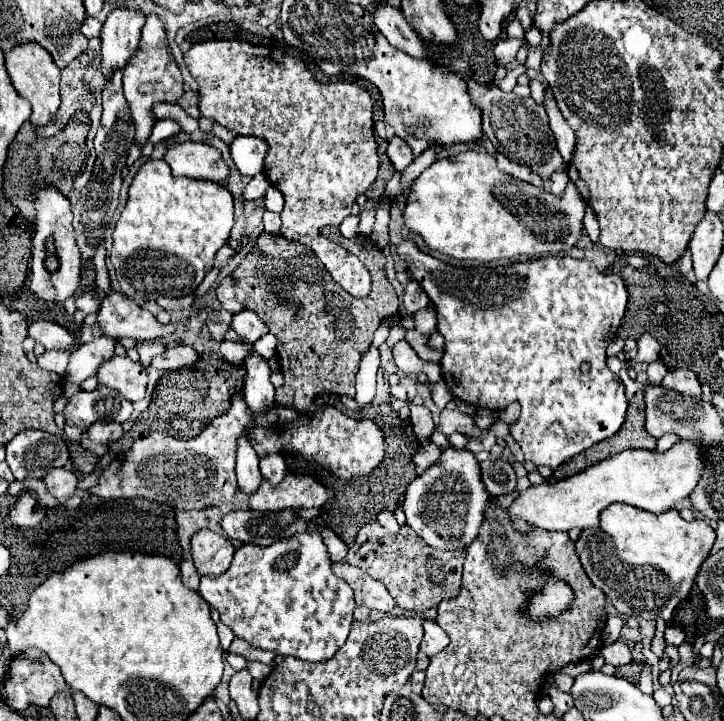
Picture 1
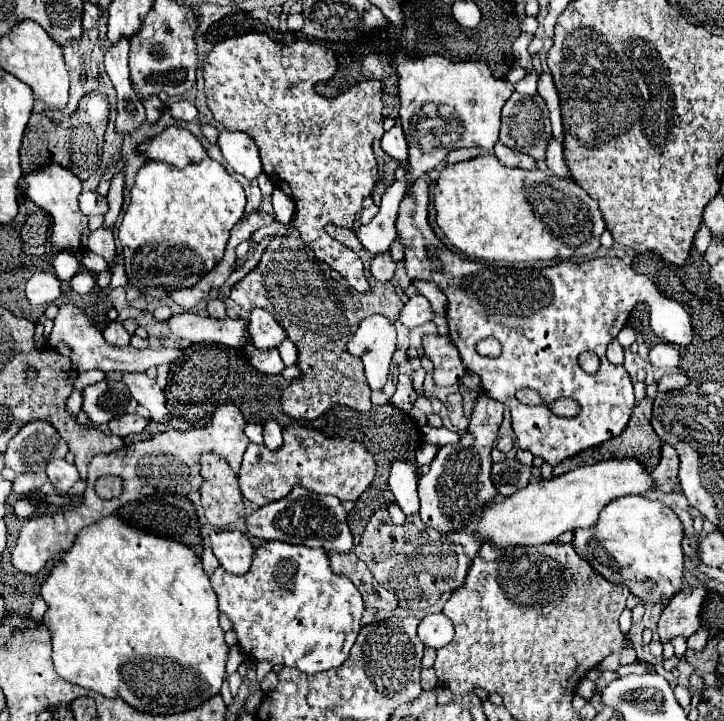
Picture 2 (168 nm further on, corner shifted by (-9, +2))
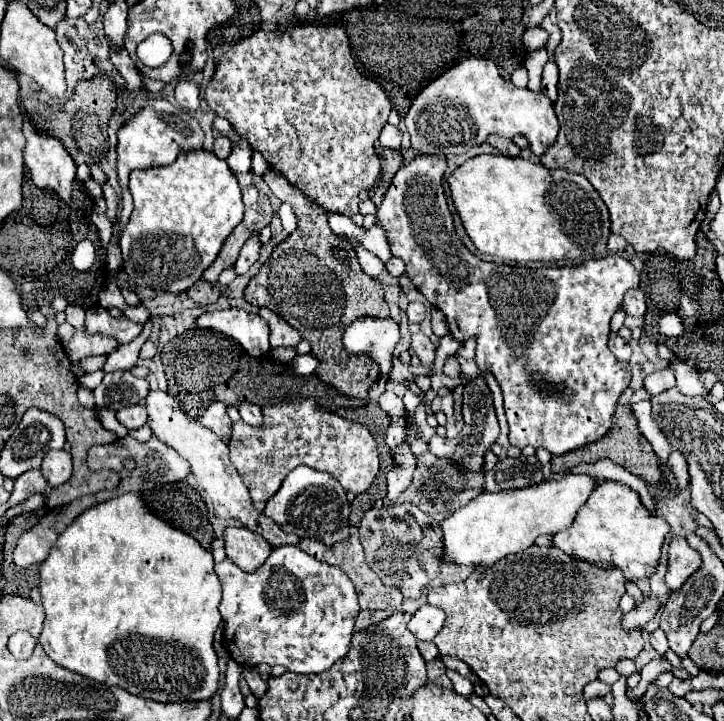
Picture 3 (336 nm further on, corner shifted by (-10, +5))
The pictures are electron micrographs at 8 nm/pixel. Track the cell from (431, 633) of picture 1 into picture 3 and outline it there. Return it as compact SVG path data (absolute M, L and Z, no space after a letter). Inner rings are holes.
M424 604L424 606L420 606L414 612L412 620L408 622L408 630L418 640L432 640L440 632L440 628L444 624L444 618L446 616L444 616L444 612L440 608L434 608L430 604Z

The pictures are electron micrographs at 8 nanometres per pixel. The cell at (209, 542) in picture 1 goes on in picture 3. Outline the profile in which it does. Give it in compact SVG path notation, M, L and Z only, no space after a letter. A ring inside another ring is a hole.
M240 526L226 528L224 540L226 540L228 558L232 558L234 564L240 566L244 572L258 570L266 562L268 552L272 550L266 538Z

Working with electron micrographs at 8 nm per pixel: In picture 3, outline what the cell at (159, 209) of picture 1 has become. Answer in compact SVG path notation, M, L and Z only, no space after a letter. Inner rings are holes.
M208 150L180 152L168 166L156 166L148 170L134 170L130 174L130 192L134 196L134 212L122 232L122 256L124 270L136 286L148 286L152 290L166 290L180 294L200 280L202 272L216 260L228 234L242 222L242 196L240 186L226 160L216 158Z

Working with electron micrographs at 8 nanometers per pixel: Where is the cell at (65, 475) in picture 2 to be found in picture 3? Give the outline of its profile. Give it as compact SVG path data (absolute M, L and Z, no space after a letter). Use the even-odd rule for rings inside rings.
M50 450L40 466L42 476L50 486L60 486L72 476L72 458L66 450Z

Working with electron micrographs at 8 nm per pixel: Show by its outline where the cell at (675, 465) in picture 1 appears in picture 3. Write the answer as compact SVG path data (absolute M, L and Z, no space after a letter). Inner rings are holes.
M566 474L560 480L544 480L542 484L504 490L504 492L480 492L466 506L450 514L440 522L442 530L442 560L458 566L488 568L508 554L522 552L534 544L542 534L556 534L572 524L576 512L592 490L596 480L586 474Z

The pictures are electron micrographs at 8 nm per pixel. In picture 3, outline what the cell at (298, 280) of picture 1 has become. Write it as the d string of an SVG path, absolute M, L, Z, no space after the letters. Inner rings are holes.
M274 170L264 174L264 182L282 202L288 202L294 208L298 216L298 230L274 248L270 260L262 266L258 276L250 280L244 298L254 306L266 306L276 312L312 344L312 354L320 360L316 374L322 382L334 386L338 392L350 398L360 398L366 402L368 386L378 380L380 370L376 362L368 358L368 354L348 354L342 344L342 334L358 318L390 316L384 290L378 280L362 272L352 246L348 246L348 242L330 230L324 208L308 200L296 186L292 186ZM334 250L346 250L348 264L342 264L338 258L334 258Z

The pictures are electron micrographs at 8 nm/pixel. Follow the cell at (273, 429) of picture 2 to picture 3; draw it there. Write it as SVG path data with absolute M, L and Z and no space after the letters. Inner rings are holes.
M240 402L238 412L240 412L240 418L242 418L246 424L250 424L250 426L262 426L260 406L256 406L256 404L252 404L252 402Z

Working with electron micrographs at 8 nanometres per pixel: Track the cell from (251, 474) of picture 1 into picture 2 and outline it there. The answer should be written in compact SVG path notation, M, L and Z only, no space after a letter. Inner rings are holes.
M247 423L245 426L245 435L249 437L251 443L261 445L263 443L263 423Z

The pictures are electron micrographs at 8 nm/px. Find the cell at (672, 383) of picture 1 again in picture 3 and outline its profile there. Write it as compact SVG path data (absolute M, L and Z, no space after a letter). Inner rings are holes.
M668 366L664 370L658 370L658 372L652 372L644 378L644 390L650 394L650 396L656 396L668 388L672 388L676 384L676 378L674 378L674 370Z

